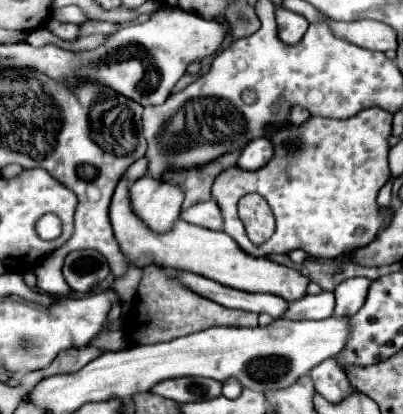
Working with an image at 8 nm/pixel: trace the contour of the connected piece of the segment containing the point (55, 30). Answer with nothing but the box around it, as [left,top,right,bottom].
[45,17,77,40]

